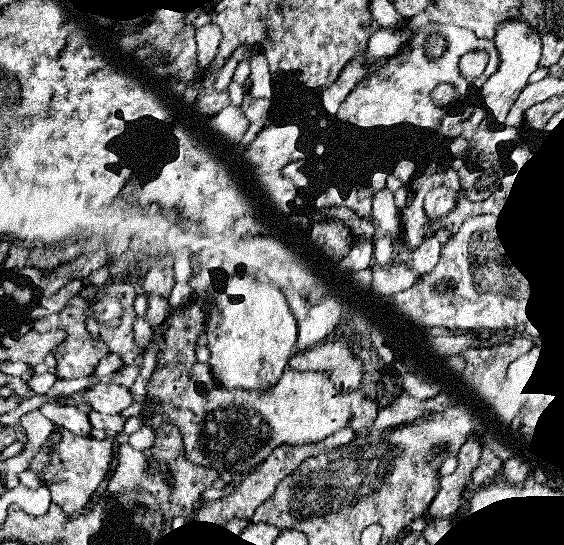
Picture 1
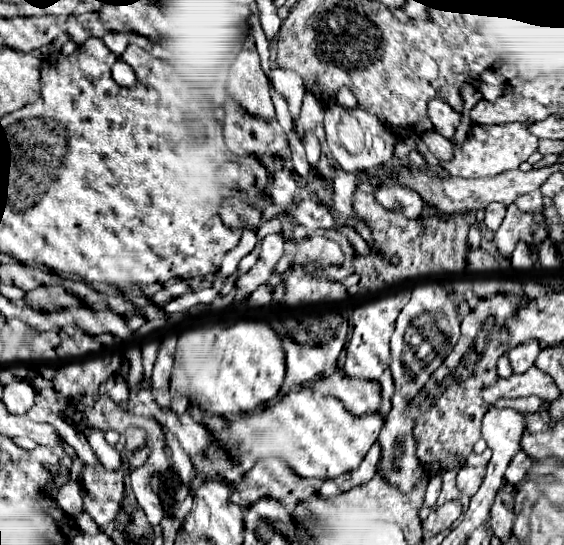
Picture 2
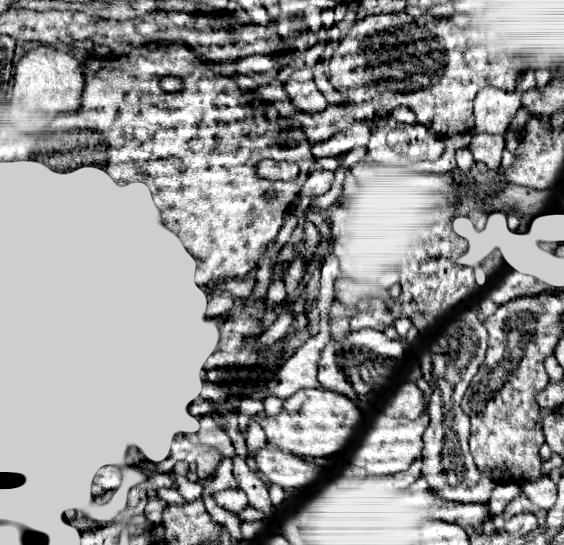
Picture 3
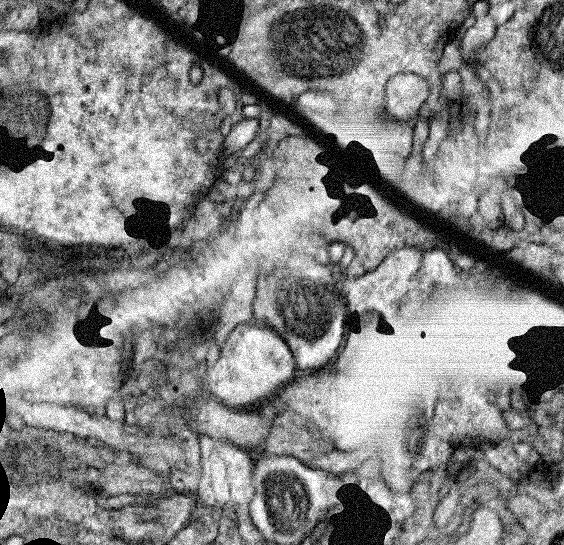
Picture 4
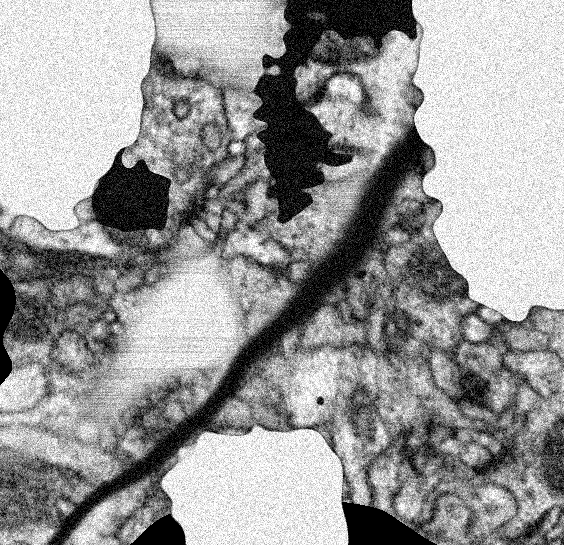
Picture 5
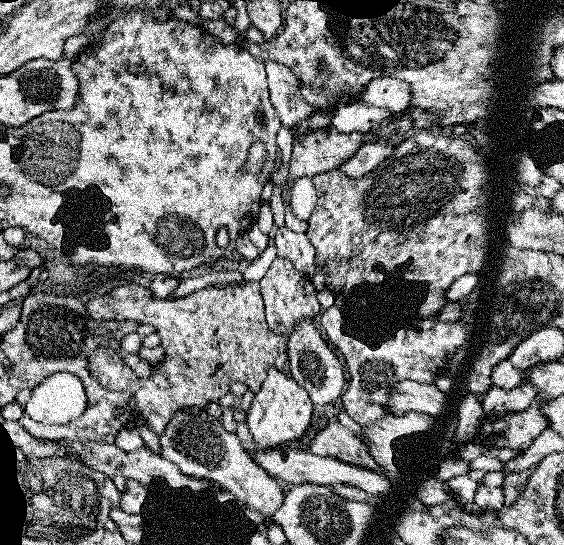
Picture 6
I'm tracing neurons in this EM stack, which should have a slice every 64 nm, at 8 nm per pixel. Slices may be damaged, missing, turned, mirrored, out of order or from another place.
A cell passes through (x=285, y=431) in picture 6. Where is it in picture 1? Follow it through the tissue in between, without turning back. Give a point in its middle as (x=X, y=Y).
(x=251, y=335)

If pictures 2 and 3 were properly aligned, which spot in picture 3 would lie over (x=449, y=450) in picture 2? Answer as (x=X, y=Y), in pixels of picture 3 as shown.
(x=511, y=457)

